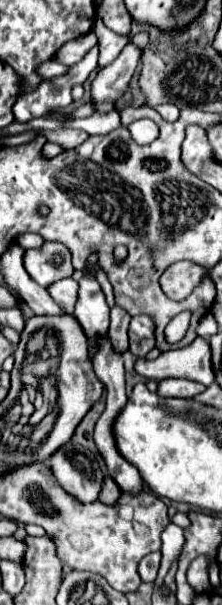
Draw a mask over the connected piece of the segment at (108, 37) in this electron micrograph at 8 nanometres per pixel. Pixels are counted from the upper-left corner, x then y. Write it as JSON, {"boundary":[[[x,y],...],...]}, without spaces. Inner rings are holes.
{"boundary":[[[96,19],[94,29],[92,29],[98,37],[98,47],[100,47],[100,67],[106,67],[108,63],[112,63],[118,53],[124,49],[124,45],[130,41],[130,35],[118,35],[110,29],[104,27],[104,23],[100,19]]]}

